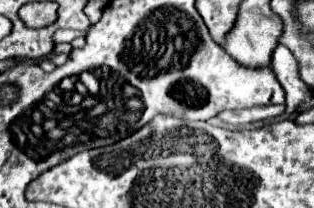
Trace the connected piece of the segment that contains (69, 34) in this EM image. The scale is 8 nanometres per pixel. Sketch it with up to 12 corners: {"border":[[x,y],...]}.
{"border":[[60,29],[54,34],[54,42],[71,43],[86,37],[88,30]]}

